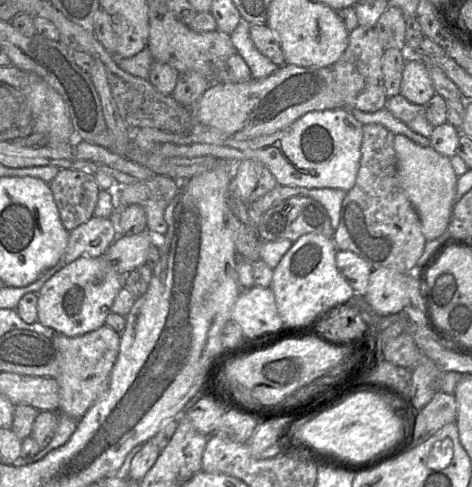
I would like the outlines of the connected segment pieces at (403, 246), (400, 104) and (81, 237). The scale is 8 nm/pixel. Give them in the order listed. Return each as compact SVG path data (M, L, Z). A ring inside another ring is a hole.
M380 124L363 125L359 170L355 185L342 202L333 241L337 250L357 254L372 269L389 267L410 274L418 268L427 240L419 215L400 184L394 137Z
M399 94L388 98L385 108L412 131L427 138L432 135L434 127L428 122L423 105L411 103Z
M93 216L69 232L61 262L66 265L80 257L102 256L116 238L117 226L111 219Z

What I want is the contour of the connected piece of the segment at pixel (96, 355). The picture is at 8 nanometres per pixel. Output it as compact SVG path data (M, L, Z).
M107 325L76 337L56 333L52 341L60 356L59 373L55 377L59 388L59 410L79 421L106 389L116 362L120 335Z

